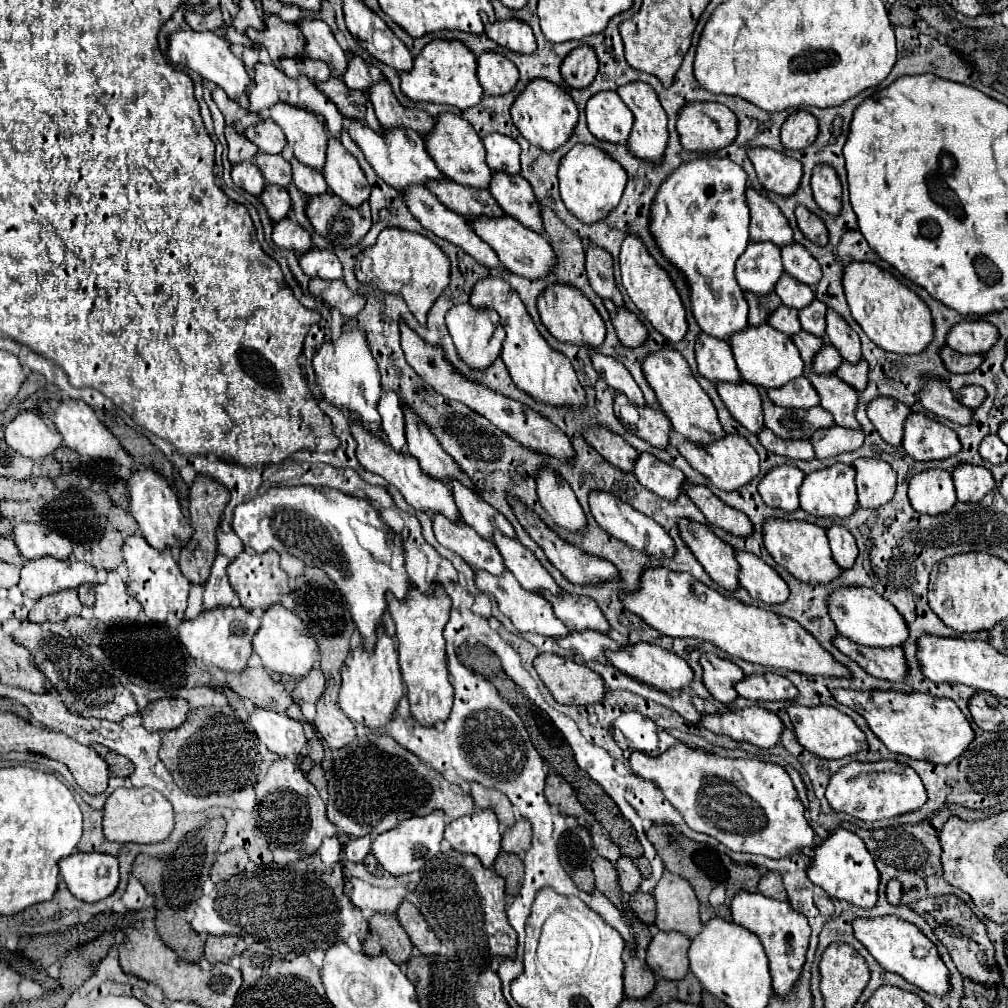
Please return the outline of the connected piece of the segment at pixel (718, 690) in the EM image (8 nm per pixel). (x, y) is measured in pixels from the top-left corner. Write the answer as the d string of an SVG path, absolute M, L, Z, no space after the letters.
M703 654L699 658L699 664L703 668L703 684L709 694L719 702L733 702L737 698L733 684L737 680L743 680L743 670L731 660L719 658L717 654Z

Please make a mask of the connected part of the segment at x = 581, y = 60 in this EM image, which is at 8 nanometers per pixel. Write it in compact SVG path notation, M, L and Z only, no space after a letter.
M579 46L565 56L561 74L569 88L585 88L595 80L597 66L599 62L593 46Z

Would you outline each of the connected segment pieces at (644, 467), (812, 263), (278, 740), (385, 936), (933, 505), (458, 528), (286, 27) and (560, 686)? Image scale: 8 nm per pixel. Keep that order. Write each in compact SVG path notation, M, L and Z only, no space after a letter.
M649 452L639 454L633 472L647 490L655 492L665 500L675 500L681 494L681 484L685 480L683 472L665 464Z
M797 242L787 244L781 248L783 268L787 274L791 274L795 280L813 286L821 278L821 266L819 262Z
M257 708L255 712L249 712L249 724L257 732L257 738L275 754L293 758L299 756L303 746L307 744L305 732L301 722L277 714L265 708Z
M375 914L369 920L369 926L371 926L371 936L369 936L369 940L363 942L365 954L369 954L369 956L387 954L399 966L411 958L413 944L397 918L385 916L385 914Z
M931 468L915 474L909 480L907 494L911 506L919 514L941 514L957 502L951 472L941 468Z
M433 514L433 532L441 546L449 548L451 552L459 554L473 570L483 568L495 576L499 576L505 570L505 564L501 562L501 554L497 552L497 546L485 538L481 538L471 526L467 526L463 520L449 520L443 514Z
M279 16L265 18L265 30L253 30L247 28L245 32L253 44L265 46L277 62L281 56L301 56L305 52L305 36L301 36L301 30L293 22L283 22Z
M539 654L533 666L559 704L593 704L605 696L603 678L585 664L559 654Z

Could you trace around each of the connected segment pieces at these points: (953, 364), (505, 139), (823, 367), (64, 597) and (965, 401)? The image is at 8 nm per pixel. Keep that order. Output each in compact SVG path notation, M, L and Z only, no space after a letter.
M949 346L941 348L939 356L941 356L945 368L949 372L953 372L953 374L973 372L981 364L981 360L983 360L983 356L977 356L977 354L959 354L959 352L953 352L953 348L949 348Z
M489 134L483 138L487 150L487 164L491 170L519 174L519 144L505 134Z
M827 342L821 346L821 350L813 358L815 372L835 372L835 368L839 368L839 364L841 364L841 354L837 352L835 346L831 346Z
M65 590L49 594L33 604L33 608L23 608L23 620L29 622L61 622L69 616L81 614L81 602L77 590Z
M963 386L957 390L957 400L967 408L977 408L985 400L985 390L981 386Z

